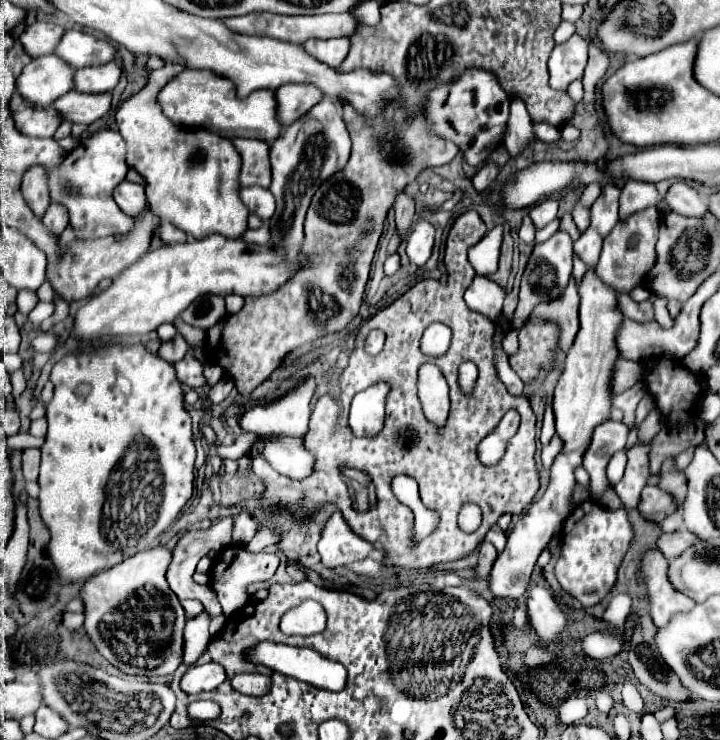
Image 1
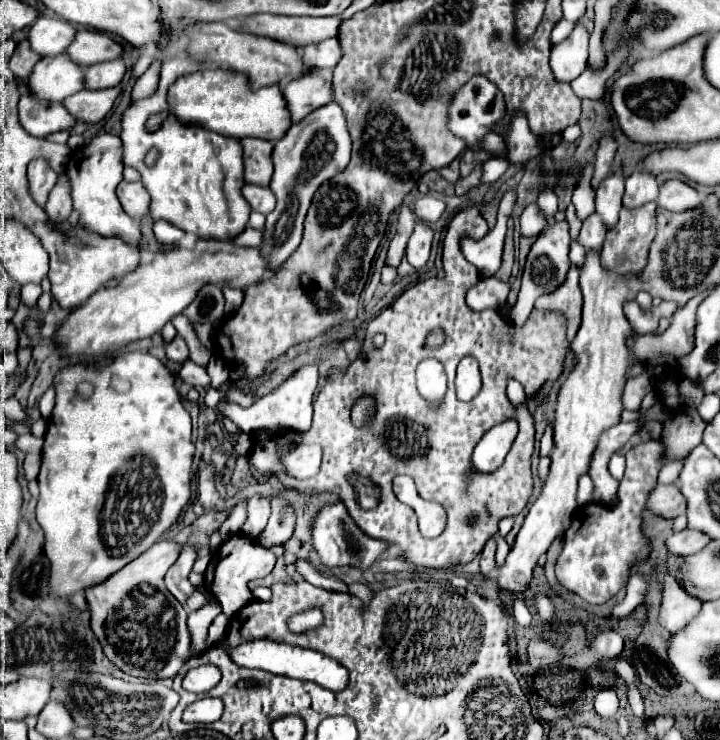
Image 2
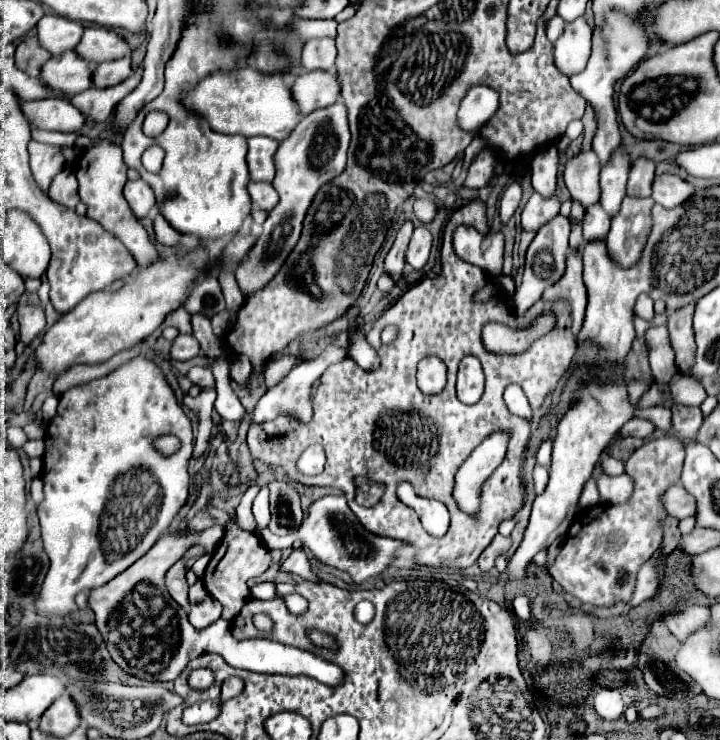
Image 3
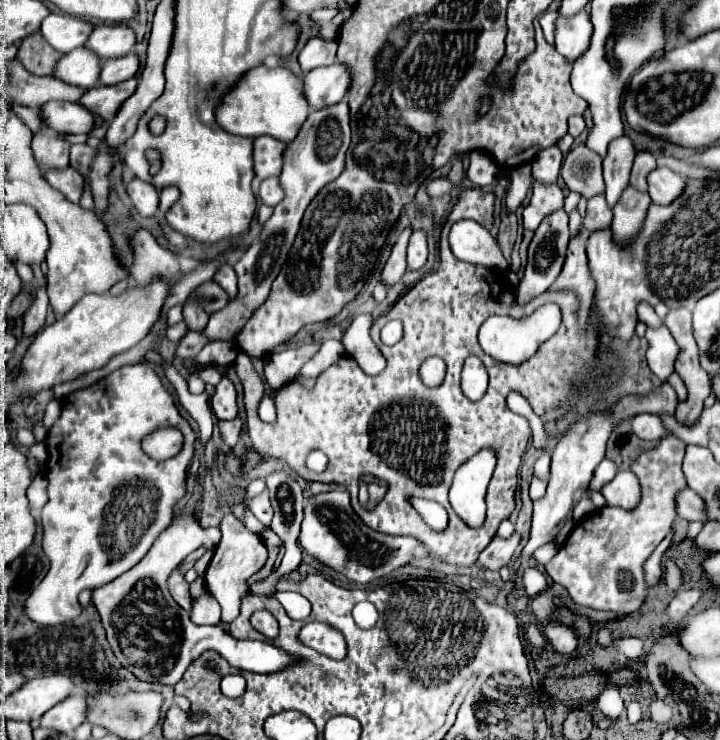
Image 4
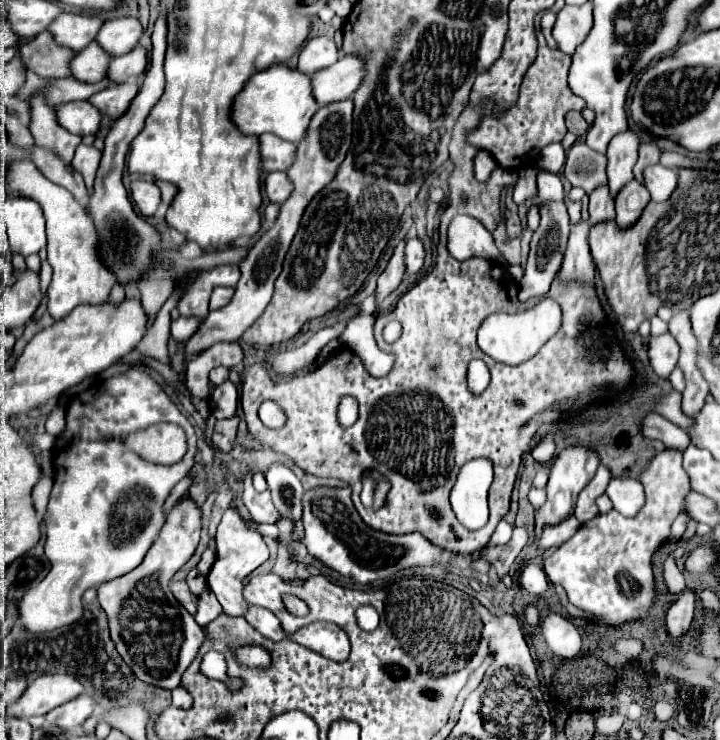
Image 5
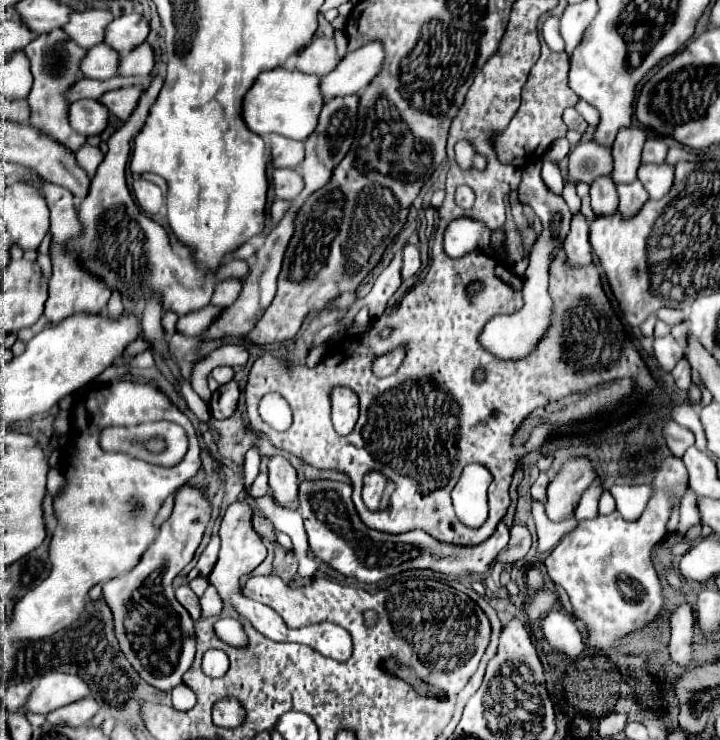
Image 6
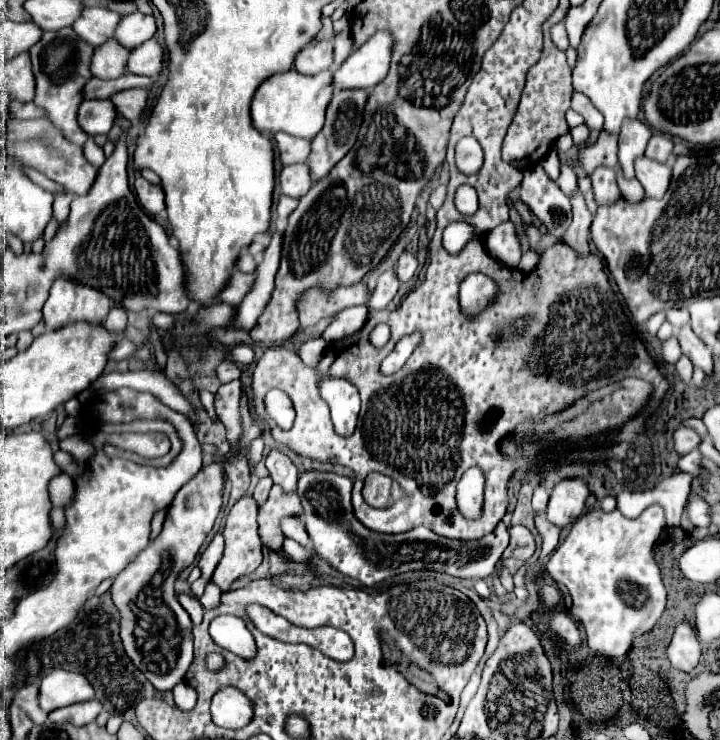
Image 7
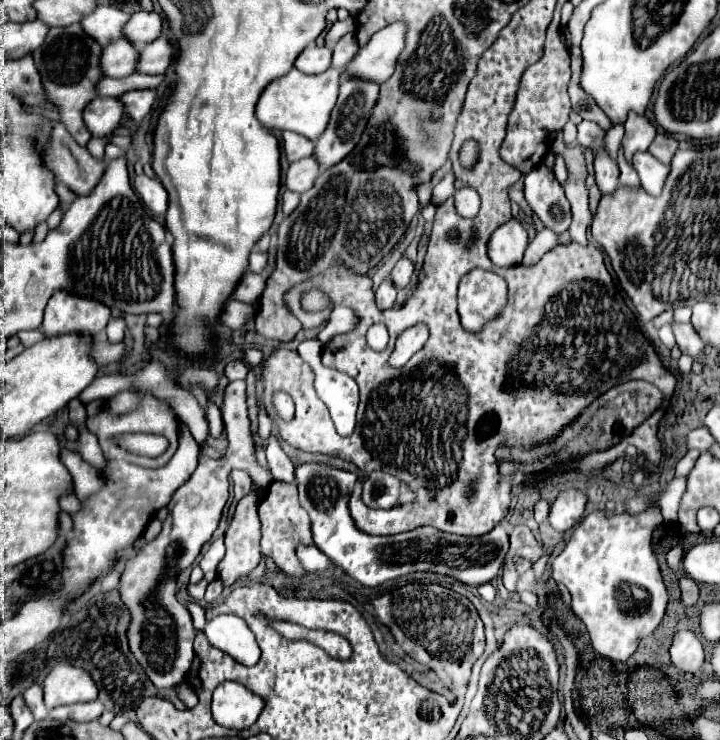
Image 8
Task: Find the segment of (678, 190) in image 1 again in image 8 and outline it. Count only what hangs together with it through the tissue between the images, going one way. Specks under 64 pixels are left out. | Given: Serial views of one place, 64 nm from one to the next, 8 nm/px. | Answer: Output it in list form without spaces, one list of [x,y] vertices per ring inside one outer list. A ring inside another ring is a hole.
[[[636,152],[632,158],[632,166],[636,168],[636,172],[640,176],[642,188],[648,190],[648,194],[658,196],[662,192],[662,186],[666,182],[670,166],[664,166],[650,152]]]

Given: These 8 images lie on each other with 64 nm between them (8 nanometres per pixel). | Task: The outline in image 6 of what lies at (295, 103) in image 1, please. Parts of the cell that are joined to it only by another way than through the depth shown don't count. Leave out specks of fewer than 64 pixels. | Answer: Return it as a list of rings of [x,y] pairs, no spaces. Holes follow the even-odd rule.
[[[380,40],[368,42],[366,46],[348,52],[338,66],[322,78],[324,98],[348,96],[364,90],[372,82],[384,64],[384,46]]]

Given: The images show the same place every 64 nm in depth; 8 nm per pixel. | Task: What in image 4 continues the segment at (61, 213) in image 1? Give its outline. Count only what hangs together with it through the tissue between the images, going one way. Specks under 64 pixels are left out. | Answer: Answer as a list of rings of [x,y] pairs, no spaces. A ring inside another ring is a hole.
[[[72,166],[62,168],[62,170],[48,170],[46,180],[56,190],[60,190],[68,200],[72,200],[72,202],[80,200],[82,190],[84,190],[84,178]]]

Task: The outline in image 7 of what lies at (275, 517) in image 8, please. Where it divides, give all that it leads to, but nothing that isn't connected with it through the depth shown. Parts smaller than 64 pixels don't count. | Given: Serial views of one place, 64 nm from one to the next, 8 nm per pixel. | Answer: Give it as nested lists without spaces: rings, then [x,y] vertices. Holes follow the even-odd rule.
[[[272,486],[268,499],[258,512],[258,524],[260,524],[260,538],[266,548],[272,548],[274,552],[284,552],[282,544],[286,540],[280,520],[288,516],[301,517],[303,508],[301,500],[296,492],[286,492],[280,486]]]

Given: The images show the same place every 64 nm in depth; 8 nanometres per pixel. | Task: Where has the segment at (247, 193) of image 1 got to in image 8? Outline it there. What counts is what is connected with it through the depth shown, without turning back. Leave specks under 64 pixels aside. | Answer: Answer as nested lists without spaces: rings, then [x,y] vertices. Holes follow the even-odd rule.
[[[308,156],[302,158],[300,162],[292,162],[286,174],[286,188],[294,190],[294,192],[306,192],[312,188],[316,176],[320,174],[320,164],[316,160],[316,156]]]

